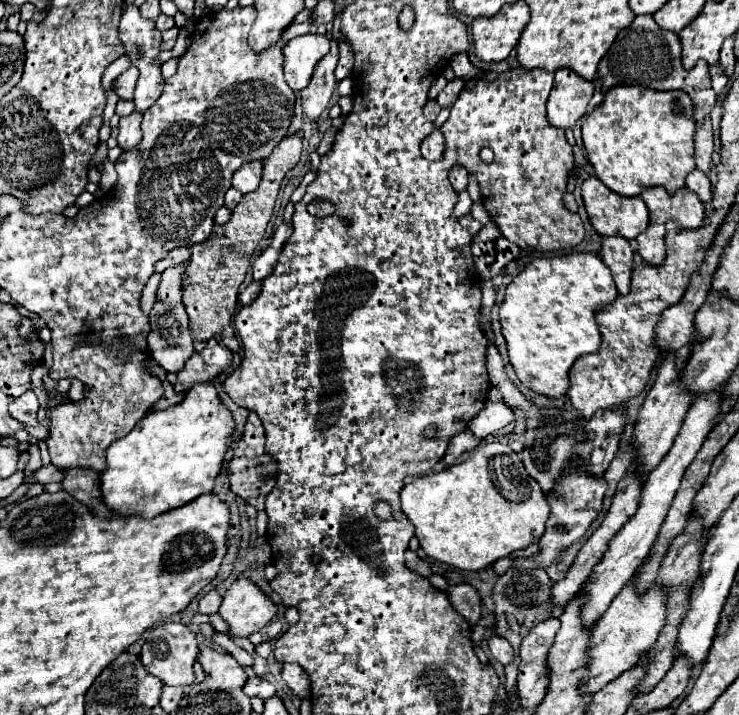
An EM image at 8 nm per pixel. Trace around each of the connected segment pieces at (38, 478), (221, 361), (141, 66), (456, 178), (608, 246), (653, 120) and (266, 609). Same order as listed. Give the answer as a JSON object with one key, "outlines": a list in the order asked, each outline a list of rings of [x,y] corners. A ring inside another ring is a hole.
{"outlines":[[[[47,465],[47,467],[41,467],[37,469],[29,479],[25,479],[27,483],[41,483],[41,485],[47,485],[47,483],[53,483],[53,481],[63,481],[63,471],[57,469],[55,465]]],[[[221,337],[207,341],[207,347],[201,353],[193,353],[183,371],[177,373],[175,391],[187,393],[195,383],[213,381],[217,375],[231,367],[231,351],[221,343]]],[[[133,3],[123,5],[123,15],[121,15],[121,25],[119,25],[119,39],[123,43],[125,55],[129,57],[131,65],[139,69],[139,81],[135,89],[135,109],[137,111],[147,111],[163,93],[165,79],[161,75],[161,61],[157,55],[161,53],[161,31],[155,27],[155,21],[147,21],[139,15],[139,9]]],[[[453,165],[451,167],[451,171],[449,171],[449,181],[451,181],[451,185],[453,185],[453,189],[457,191],[457,193],[461,193],[463,189],[467,189],[467,169],[465,167],[461,167],[461,165]]],[[[605,237],[599,255],[603,263],[611,269],[619,295],[627,295],[633,271],[633,249],[629,241],[623,237]]],[[[611,87],[597,109],[593,109],[583,123],[583,147],[587,149],[587,159],[595,169],[595,175],[615,193],[635,197],[641,195],[645,187],[663,185],[667,193],[675,193],[685,187],[685,177],[695,169],[693,161],[693,105],[683,91],[653,91],[647,87]]],[[[241,577],[227,589],[219,615],[229,623],[231,637],[249,637],[271,623],[277,605],[251,579]]]]}

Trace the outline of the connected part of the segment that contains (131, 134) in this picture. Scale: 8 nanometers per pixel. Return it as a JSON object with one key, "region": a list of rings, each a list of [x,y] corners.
{"region":[[[133,111],[127,117],[121,117],[117,141],[119,141],[119,147],[123,151],[135,149],[135,145],[139,145],[141,137],[143,137],[143,133],[141,133],[141,119],[143,119],[143,113],[137,113],[137,111]]]}

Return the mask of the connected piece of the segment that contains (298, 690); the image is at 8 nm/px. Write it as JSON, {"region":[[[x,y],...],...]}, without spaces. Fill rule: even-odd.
{"region":[[[287,663],[287,665],[283,665],[281,675],[283,675],[285,683],[289,685],[289,689],[293,691],[293,695],[297,695],[299,699],[309,699],[309,693],[311,693],[309,685],[311,683],[309,683],[307,673],[303,673],[303,667],[299,667],[295,663]]]}

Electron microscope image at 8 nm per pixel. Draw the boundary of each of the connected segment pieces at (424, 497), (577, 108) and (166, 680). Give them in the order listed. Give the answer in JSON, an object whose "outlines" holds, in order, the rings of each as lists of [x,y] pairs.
{"outlines":[[[[487,443],[459,465],[409,481],[401,489],[399,497],[401,511],[415,525],[415,537],[419,539],[421,549],[429,557],[465,571],[485,569],[497,559],[525,549],[527,545],[531,545],[531,541],[539,539],[545,533],[545,523],[551,515],[545,493],[539,489],[539,485],[535,485],[535,481],[531,481],[531,477],[523,469],[519,453],[515,453],[505,443]]],[[[559,69],[547,101],[547,121],[559,129],[571,129],[587,113],[593,91],[591,81],[575,77],[571,69]]],[[[165,623],[165,625],[157,625],[155,629],[151,629],[147,633],[147,639],[141,649],[141,661],[143,661],[143,667],[151,675],[155,675],[163,681],[163,685],[173,685],[173,687],[175,685],[191,685],[195,681],[193,663],[195,663],[197,653],[199,653],[197,637],[193,631],[189,631],[187,625]]]]}

